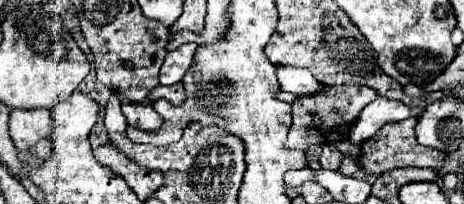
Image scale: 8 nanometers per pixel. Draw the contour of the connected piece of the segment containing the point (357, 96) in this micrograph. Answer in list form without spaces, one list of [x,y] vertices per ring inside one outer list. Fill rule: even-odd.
[[[343,85],[343,87],[325,87],[313,95],[305,95],[299,97],[291,107],[293,107],[293,125],[289,131],[289,137],[285,141],[285,149],[297,149],[297,151],[305,151],[307,149],[307,139],[305,139],[305,129],[315,127],[315,119],[313,115],[319,117],[319,133],[321,133],[321,143],[333,139],[347,139],[351,125],[357,121],[359,113],[363,111],[365,105],[369,105],[373,101],[373,89],[369,87],[357,87],[357,85]],[[341,121],[343,121],[343,129],[341,129]]]

